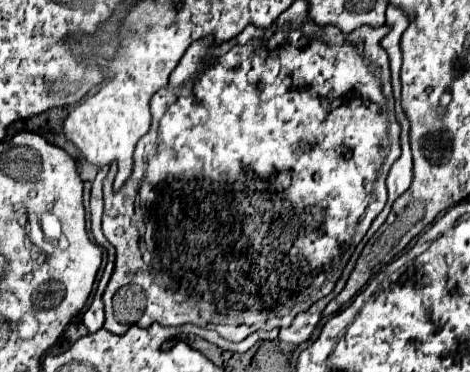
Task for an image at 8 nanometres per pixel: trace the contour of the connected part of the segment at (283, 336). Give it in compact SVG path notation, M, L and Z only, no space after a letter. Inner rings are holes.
M331 295L319 299L319 303L313 303L307 311L299 313L289 327L283 327L283 329L279 331L279 339L285 341L285 343L293 343L293 345L299 345L299 343L307 341L307 339L311 337L315 325L319 323L321 311L323 311L323 307L327 305L329 299L331 299Z

